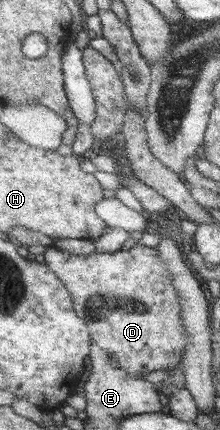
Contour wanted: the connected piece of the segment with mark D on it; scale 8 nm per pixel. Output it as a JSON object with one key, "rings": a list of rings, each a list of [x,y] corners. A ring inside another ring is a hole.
{"rings":[[[136,243],[129,250],[116,253],[94,251],[88,255],[74,255],[59,248],[48,247],[44,252],[46,263],[62,280],[71,293],[75,311],[87,321],[93,343],[106,349],[119,369],[139,378],[144,373],[176,367],[183,361],[186,346],[190,342],[182,314],[182,299],[174,285],[174,277],[168,271],[168,263],[162,259],[158,248]]]}

